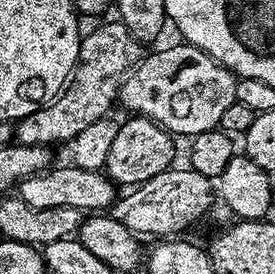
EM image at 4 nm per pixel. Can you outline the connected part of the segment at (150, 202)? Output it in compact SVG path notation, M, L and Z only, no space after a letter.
M172 166L166 171L157 173L157 177L149 177L149 181L138 184L128 195L123 194L116 198L109 208L109 214L113 221L125 225L136 236L159 235L155 237L175 237L178 236L189 223L195 222L201 215L205 214L211 207L211 202L216 202L217 195L213 190L212 180L205 178L201 173L197 173L191 166Z

